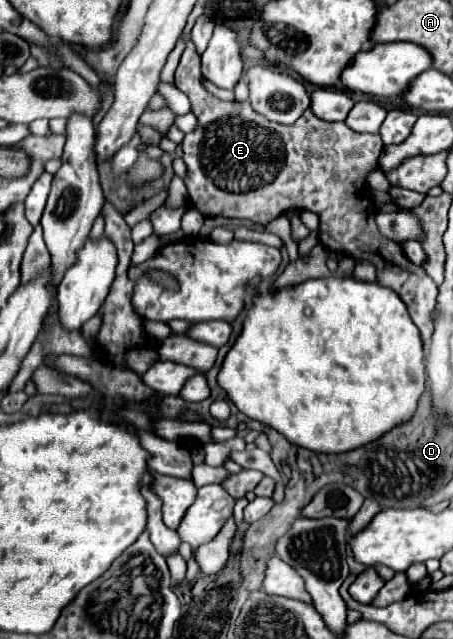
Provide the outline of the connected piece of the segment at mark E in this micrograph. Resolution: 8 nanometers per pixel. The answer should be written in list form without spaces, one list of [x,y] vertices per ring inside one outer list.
[[[187,41],[187,47],[183,51],[183,57],[179,61],[179,67],[175,71],[175,87],[181,89],[191,99],[191,111],[199,119],[199,127],[185,135],[181,147],[183,147],[183,161],[187,165],[185,175],[185,187],[189,193],[189,203],[193,209],[197,209],[203,217],[231,217],[231,219],[249,219],[257,225],[269,225],[273,219],[283,215],[285,211],[293,209],[307,209],[319,215],[321,227],[319,233],[323,235],[323,247],[337,253],[347,255],[353,259],[371,259],[371,263],[377,267],[377,281],[389,289],[393,289],[407,305],[409,315],[413,323],[421,331],[421,339],[429,343],[429,337],[433,333],[433,323],[429,319],[431,309],[437,305],[437,287],[435,283],[423,273],[421,267],[413,265],[401,251],[399,243],[385,239],[377,225],[375,225],[375,205],[367,195],[361,195],[359,189],[367,189],[361,171],[375,167],[377,157],[383,151],[381,135],[367,135],[367,133],[355,133],[347,129],[345,123],[327,123],[313,115],[311,109],[307,109],[293,125],[279,125],[273,121],[267,121],[263,115],[255,113],[247,101],[223,101],[211,95],[203,87],[203,75],[201,75],[201,55],[195,53],[193,41]]]

